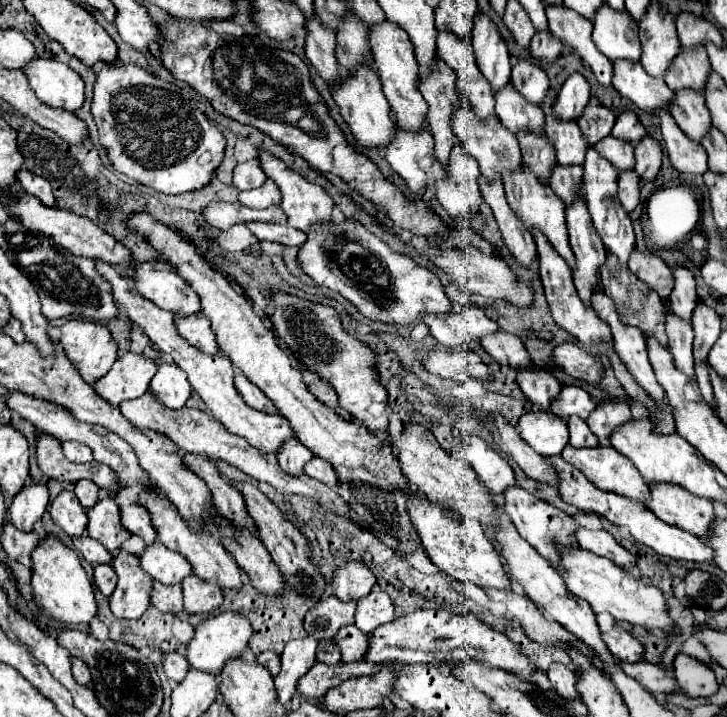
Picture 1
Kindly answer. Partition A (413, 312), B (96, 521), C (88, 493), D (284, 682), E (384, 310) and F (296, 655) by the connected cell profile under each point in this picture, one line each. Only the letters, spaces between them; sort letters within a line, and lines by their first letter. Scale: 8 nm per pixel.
A E
B
C
D F

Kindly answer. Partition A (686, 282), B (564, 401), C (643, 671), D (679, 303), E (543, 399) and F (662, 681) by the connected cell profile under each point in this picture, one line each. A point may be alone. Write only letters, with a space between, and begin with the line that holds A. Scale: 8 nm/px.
A D
B
C F
E

